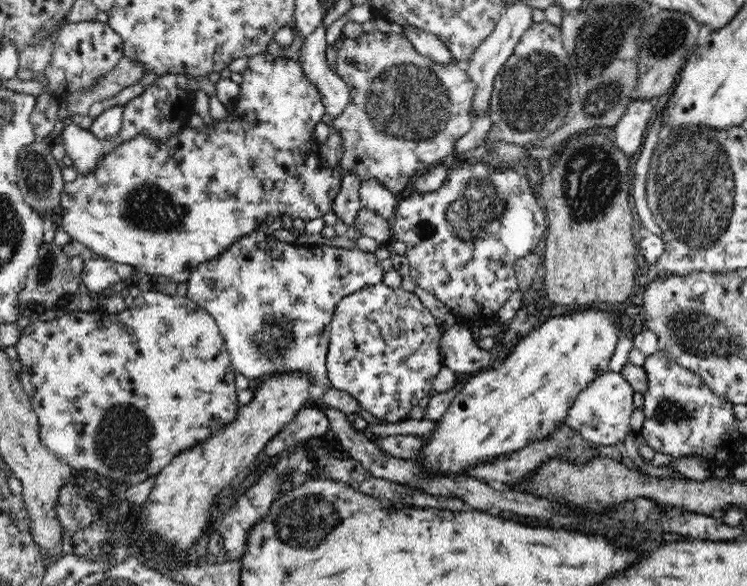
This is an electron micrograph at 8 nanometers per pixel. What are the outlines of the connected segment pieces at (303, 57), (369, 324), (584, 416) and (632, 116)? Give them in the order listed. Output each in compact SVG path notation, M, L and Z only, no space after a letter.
M322 20L317 29L303 39L297 61L305 77L316 86L325 112L337 117L349 103L350 89L340 75L330 69L326 61L328 44L325 34L326 27Z
M378 283L345 296L337 304L330 324L326 369L331 386L356 397L364 410L386 424L402 420L425 402L433 389L434 379L443 368L439 343L443 335L439 327L418 296L401 286L394 288Z
M611 370L600 373L580 391L563 424L570 425L582 437L594 443L594 446L617 446L622 444L628 431L632 430L629 420L635 407L633 396L634 389L622 373Z
M637 98L637 101L632 101L627 106L626 113L612 127L611 141L626 156L632 156L640 150L644 134L646 134L646 126L652 120L652 110L654 108L649 100Z

